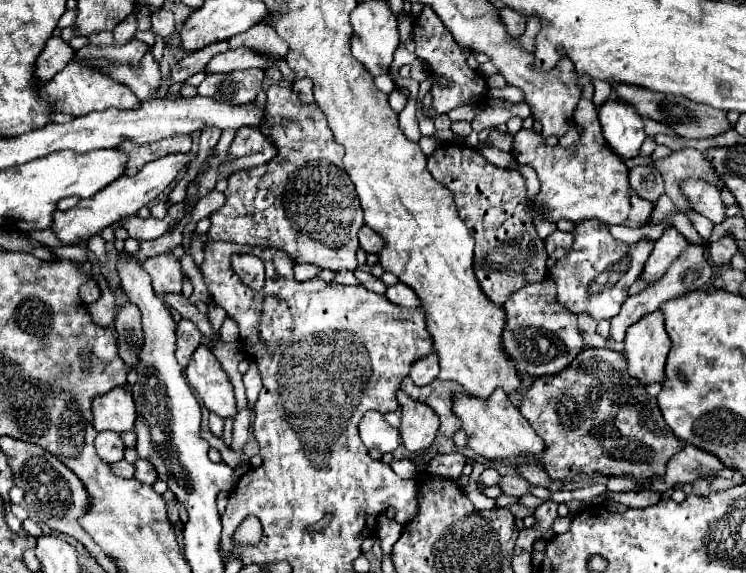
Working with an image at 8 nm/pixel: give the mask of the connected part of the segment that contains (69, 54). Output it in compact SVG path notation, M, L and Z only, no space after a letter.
M52 36L36 60L38 82L42 82L42 84L50 82L56 72L60 72L68 62L74 60L74 54L76 52L70 48L68 42L64 42L60 36Z

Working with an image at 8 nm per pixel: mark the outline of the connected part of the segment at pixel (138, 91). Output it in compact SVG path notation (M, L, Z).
M152 46L150 50L144 54L144 60L140 64L140 68L130 68L130 66L122 66L122 64L112 64L106 60L88 60L86 64L90 66L98 66L104 72L108 72L112 78L116 78L118 82L124 82L142 102L146 100L154 100L158 94L158 88L162 84L160 78L160 68L158 62L152 56Z

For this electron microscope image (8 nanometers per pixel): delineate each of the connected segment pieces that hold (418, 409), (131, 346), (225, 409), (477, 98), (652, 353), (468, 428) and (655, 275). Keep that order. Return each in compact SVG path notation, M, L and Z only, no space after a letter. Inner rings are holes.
M402 390L396 392L396 400L402 408L400 436L406 450L414 454L426 452L438 432L440 422L436 414L432 414L432 410L428 410L428 406L424 406L422 402L412 402L412 398L404 396Z
M126 304L116 316L116 334L118 334L118 354L124 364L134 370L138 362L138 354L144 346L144 330L140 322L140 310L134 304Z
M206 342L192 354L192 362L186 366L186 378L210 412L222 418L236 414L232 384Z
M428 6L422 10L422 14L414 22L414 42L416 42L416 56L430 66L432 76L436 76L436 78L442 76L442 78L450 80L448 86L440 86L438 82L434 82L434 86L430 90L434 114L448 114L456 106L482 104L482 100L486 100L488 86L486 86L484 78L478 78L478 82L476 82L476 72L470 70L470 66L466 64L466 52L454 42L452 34L446 30L446 26Z
M644 314L642 320L632 324L624 340L624 356L628 370L642 384L664 380L664 362L670 350L670 338L664 330L664 314Z
M496 388L488 400L478 400L474 396L458 394L454 396L454 414L462 420L462 428L468 434L468 446L486 460L504 458L528 458L538 456L546 450L544 440L534 432L520 410L508 400L506 392Z
M666 226L662 236L654 242L654 250L644 264L642 280L658 280L664 276L664 270L690 246L690 242L674 228Z

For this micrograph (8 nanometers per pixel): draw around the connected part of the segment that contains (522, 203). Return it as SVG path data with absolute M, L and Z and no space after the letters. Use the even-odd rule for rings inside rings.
M442 144L428 156L427 168L454 194L458 214L476 240L476 278L494 304L504 304L510 294L546 276L548 254L536 228L532 234L532 218L526 212L526 180L518 170L492 166L480 150L462 144Z

